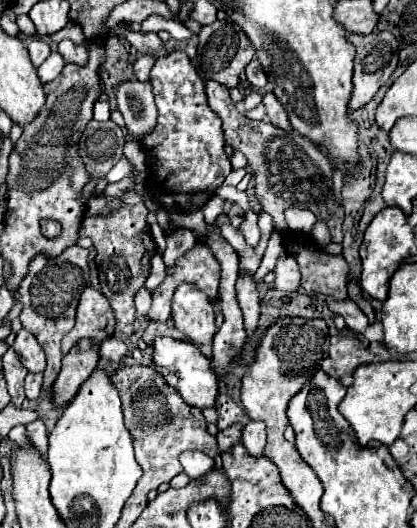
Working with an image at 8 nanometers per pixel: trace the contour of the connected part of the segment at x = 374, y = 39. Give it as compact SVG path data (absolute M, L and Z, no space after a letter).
M390 31L352 35L350 41L356 45L354 93L350 99L350 111L354 111L366 105L394 73L398 65L398 41Z

